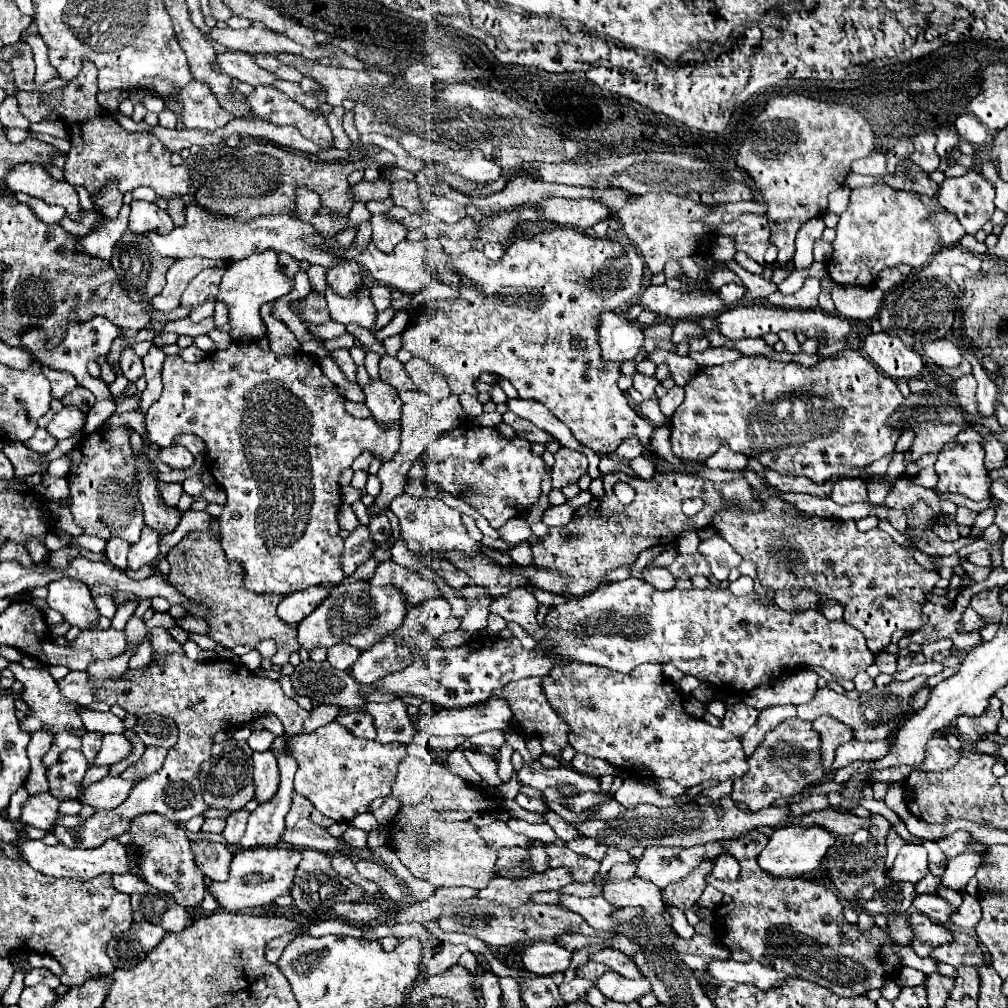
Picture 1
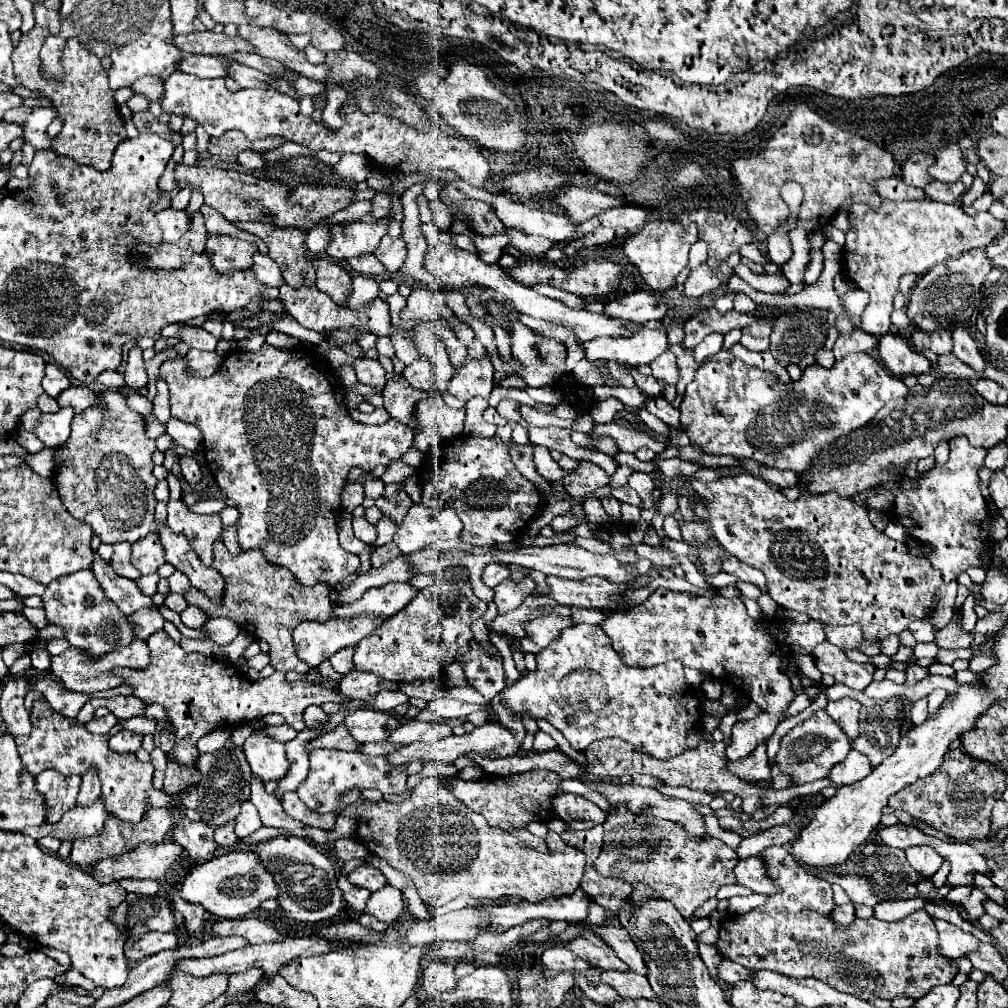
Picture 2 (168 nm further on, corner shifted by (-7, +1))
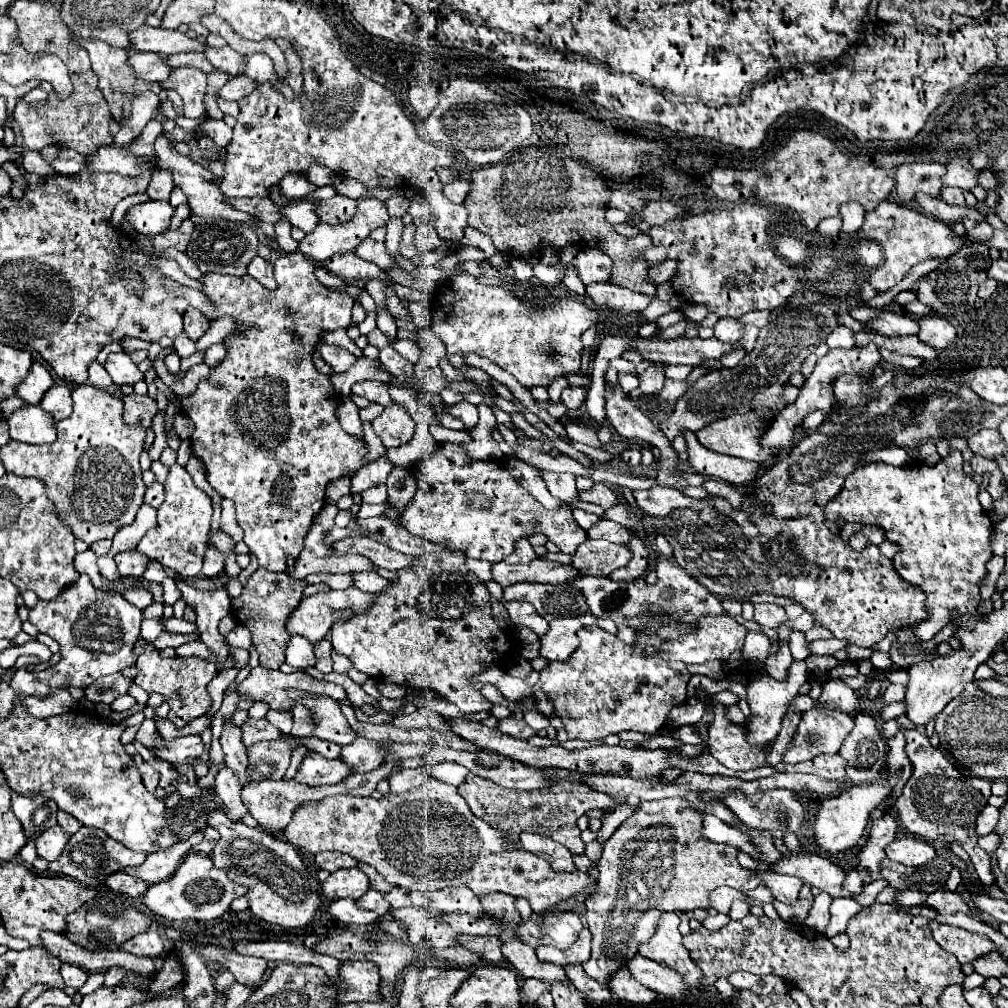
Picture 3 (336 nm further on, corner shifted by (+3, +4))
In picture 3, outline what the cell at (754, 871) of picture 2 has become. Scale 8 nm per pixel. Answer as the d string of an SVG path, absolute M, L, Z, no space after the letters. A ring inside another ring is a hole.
M756 872L754 874L762 880L762 884L766 888L770 888L772 896L780 902L786 902L786 904L794 904L796 898L798 898L798 892L800 888L804 886L802 880L794 878L794 876L784 876L784 874L776 874L776 872Z

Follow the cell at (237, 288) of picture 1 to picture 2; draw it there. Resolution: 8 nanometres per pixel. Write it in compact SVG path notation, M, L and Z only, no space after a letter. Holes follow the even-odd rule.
M256 253L254 255L254 267L252 267L252 271L256 273L258 281L264 283L264 285L268 285L268 287L278 287L278 285L284 283L278 265L268 255L264 257L264 255Z

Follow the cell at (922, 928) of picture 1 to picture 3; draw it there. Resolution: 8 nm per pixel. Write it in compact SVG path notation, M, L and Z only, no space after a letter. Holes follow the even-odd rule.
M930 922L930 930L934 940L950 954L954 954L958 958L960 964L968 964L972 960L976 960L978 956L984 956L986 952L996 950L996 946L980 934L972 934L968 930L950 926L950 924L942 924L942 922Z

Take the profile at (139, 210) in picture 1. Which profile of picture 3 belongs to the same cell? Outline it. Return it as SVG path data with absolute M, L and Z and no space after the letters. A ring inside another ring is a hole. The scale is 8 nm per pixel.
M148 200L144 204L132 206L128 210L128 220L136 228L138 234L162 234L170 228L172 216L174 216L174 206L170 202L160 202L160 200Z

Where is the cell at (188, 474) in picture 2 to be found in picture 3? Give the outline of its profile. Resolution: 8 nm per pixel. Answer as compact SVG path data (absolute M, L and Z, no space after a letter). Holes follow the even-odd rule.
M174 464L170 468L164 488L166 498L158 508L158 526L154 530L148 530L136 548L138 552L150 556L150 560L158 560L164 568L174 570L176 574L182 576L196 578L196 574L200 574L202 570L202 558L210 530L210 518L212 518L210 496L194 484L188 470L180 464Z

